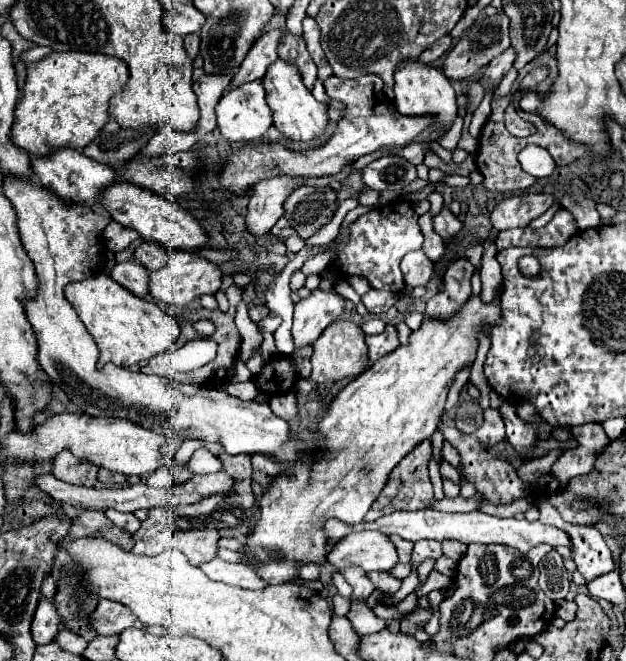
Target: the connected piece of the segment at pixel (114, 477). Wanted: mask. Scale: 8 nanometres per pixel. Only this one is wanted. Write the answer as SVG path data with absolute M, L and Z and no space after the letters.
M107 468L99 470L99 480L107 482L111 486L123 486L123 484L127 484L127 476L117 474L117 472L107 472Z

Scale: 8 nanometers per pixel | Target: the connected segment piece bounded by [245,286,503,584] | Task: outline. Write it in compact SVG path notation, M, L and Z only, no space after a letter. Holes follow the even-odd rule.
M503 286L495 290L495 296L491 302L483 302L481 294L471 294L461 304L461 308L445 320L425 316L421 328L411 332L409 344L399 346L395 348L395 352L389 352L387 356L379 358L375 364L369 366L367 372L351 380L337 394L325 418L319 422L319 430L323 436L319 438L317 446L319 450L323 450L323 458L311 468L297 464L293 470L277 476L259 504L259 520L255 522L253 532L247 536L245 542L247 542L247 548L253 552L253 556L265 564L265 566L255 566L255 570L259 572L263 580L267 580L269 584L291 582L293 578L297 578L297 570L295 570L297 564L323 562L327 554L327 540L323 532L325 520L337 518L349 524L363 522L363 516L369 512L373 500L383 490L397 462L403 456L407 456L419 442L431 438L431 434L439 428L443 406L455 376L461 370L469 368L475 360L475 354L479 348L479 334L491 332L491 328L495 328L495 324L501 320L501 312L499 312L501 290ZM273 548L283 552L281 562L271 560Z

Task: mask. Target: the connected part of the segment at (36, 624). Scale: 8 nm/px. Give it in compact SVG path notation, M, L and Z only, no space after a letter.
M45 596L39 598L33 622L31 622L31 636L35 644L49 644L59 632L59 616L55 612L55 606Z

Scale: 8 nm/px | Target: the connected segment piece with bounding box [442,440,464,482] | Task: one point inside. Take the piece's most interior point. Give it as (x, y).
(449, 453)

